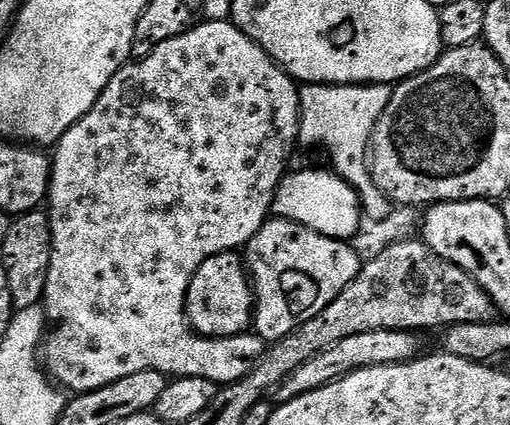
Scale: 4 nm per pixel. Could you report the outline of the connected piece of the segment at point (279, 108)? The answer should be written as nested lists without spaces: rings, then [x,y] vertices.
[[[204,20],[201,23],[201,26],[200,23],[193,25],[182,36],[174,36],[174,40],[166,40],[166,44],[158,44],[150,56],[129,61],[127,66],[123,66],[114,80],[106,84],[94,108],[90,108],[90,112],[82,116],[78,124],[71,126],[61,136],[51,155],[52,186],[48,189],[46,202],[49,207],[52,205],[52,255],[42,303],[49,327],[42,347],[42,362],[51,381],[65,391],[72,390],[68,392],[73,395],[94,392],[98,388],[106,388],[106,384],[114,384],[114,380],[126,380],[126,376],[134,376],[134,372],[151,370],[172,378],[202,376],[223,388],[242,381],[265,357],[266,343],[255,336],[240,334],[236,338],[205,338],[203,334],[197,334],[188,322],[188,283],[200,265],[210,260],[210,256],[236,252],[247,247],[248,241],[269,221],[276,190],[289,169],[292,149],[298,146],[300,92],[293,78],[231,21]]]

